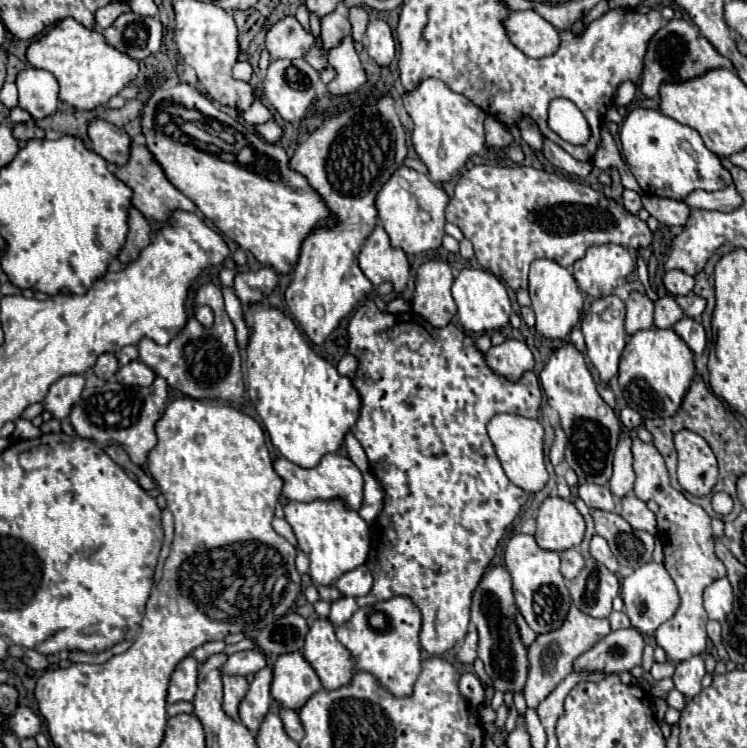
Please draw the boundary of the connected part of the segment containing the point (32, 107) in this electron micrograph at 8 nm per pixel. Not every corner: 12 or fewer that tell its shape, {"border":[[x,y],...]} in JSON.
{"border":[[46,70],[16,76],[18,106],[34,120],[58,108],[58,82]]}

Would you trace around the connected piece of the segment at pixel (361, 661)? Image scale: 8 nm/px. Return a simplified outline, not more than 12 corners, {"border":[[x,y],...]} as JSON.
{"border":[[408,596],[358,608],[336,630],[356,670],[394,696],[420,674]]}

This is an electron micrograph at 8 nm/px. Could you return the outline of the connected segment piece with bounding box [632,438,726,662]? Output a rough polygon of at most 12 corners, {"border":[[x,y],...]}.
{"border":[[634,438],[634,494],[660,506],[664,566],[682,600],[656,630],[674,662],[706,650],[702,592],[726,576],[710,516]]}

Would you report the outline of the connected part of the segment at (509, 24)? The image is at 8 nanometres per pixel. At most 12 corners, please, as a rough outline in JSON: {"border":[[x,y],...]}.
{"border":[[534,10],[510,12],[506,30],[530,58],[552,56],[560,32]]}

